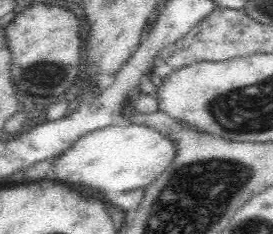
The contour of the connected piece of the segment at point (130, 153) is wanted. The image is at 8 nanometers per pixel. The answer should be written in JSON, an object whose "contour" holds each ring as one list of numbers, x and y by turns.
{"contour":[[135,123,108,126,82,135,65,149,53,161,51,177,89,195,132,191,156,180,172,163,176,152,175,143,151,127]]}

